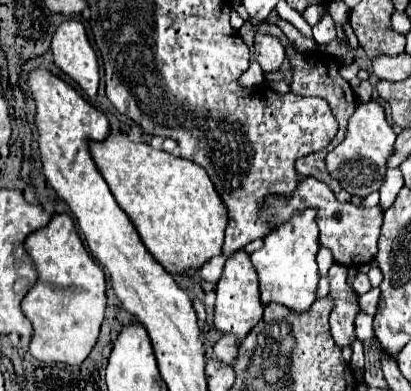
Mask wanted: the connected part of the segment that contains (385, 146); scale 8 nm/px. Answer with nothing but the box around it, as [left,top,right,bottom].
[325,100,395,198]

